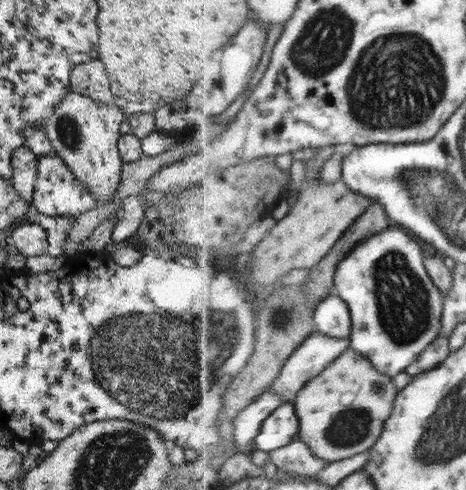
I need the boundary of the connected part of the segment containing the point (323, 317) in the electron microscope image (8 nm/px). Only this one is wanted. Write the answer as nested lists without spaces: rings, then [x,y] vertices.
[[[337,293],[329,294],[316,305],[316,330],[333,338],[347,338],[354,329],[350,308]]]

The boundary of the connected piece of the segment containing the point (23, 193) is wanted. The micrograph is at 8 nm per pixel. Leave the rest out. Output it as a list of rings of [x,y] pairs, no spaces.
[[[24,147],[14,150],[10,158],[10,181],[12,182],[13,189],[19,193],[21,199],[27,201],[27,205],[32,206],[32,192],[38,158]]]

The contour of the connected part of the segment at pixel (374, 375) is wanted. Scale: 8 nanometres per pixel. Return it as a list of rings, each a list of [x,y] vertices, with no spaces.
[[[355,349],[341,353],[317,378],[309,380],[293,402],[298,411],[298,438],[307,442],[315,456],[333,463],[370,450],[394,412],[399,391],[391,376],[379,373],[370,359]]]

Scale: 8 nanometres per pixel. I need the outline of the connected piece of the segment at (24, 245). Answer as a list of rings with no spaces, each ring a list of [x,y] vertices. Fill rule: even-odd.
[[[35,222],[22,223],[11,231],[7,239],[24,257],[45,254],[47,232]]]

